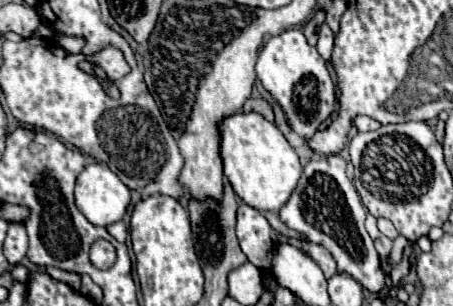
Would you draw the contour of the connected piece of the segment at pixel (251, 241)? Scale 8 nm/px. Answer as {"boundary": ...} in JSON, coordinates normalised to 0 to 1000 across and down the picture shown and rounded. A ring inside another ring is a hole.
{"boundary":[[[528,654],[523,686],[523,778],[536,830],[567,876],[598,869],[603,824],[603,745],[585,719],[585,706]]]}

